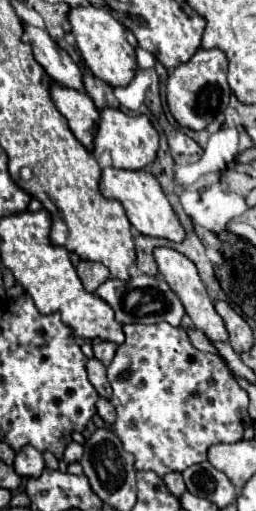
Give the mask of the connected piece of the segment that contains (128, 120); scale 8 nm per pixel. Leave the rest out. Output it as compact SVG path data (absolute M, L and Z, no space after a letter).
M111 107L101 111L101 119L95 135L95 149L93 149L95 157L99 157L103 151L109 151L113 165L117 169L141 171L157 159L157 149L159 149L159 133L147 115L131 115Z

